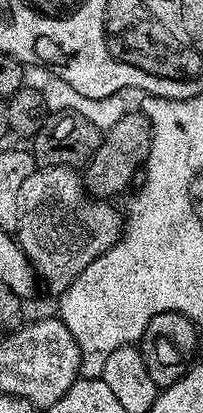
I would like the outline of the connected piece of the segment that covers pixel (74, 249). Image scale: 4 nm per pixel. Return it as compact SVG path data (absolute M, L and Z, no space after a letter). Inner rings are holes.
M39 166L20 185L20 197L18 198L18 219L16 222L16 238L22 247L22 252L30 258L30 264L34 266L35 272L51 287L55 293L66 291L76 281L76 277L92 261L96 261L100 256L99 252L114 242L115 235L118 234L118 218L109 207L97 203L88 203L81 197L81 188L78 179L71 175L70 171L65 171L63 167L43 167Z

